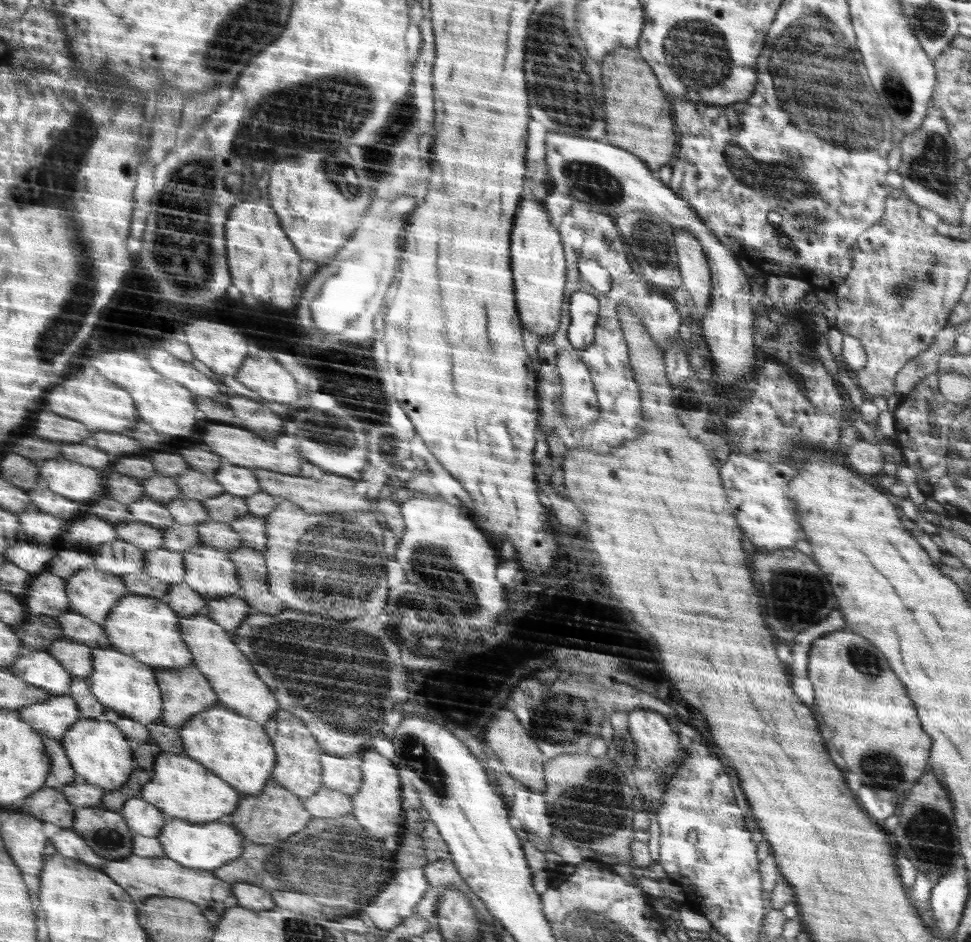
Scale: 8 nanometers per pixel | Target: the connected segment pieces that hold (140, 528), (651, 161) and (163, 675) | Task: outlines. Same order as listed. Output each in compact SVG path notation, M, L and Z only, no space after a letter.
M134 521L116 523L116 529L121 539L130 541L147 551L162 548L166 542L166 535L162 529L146 523Z
M614 48L614 52L602 60L602 80L604 88L608 88L608 140L620 148L628 148L628 152L632 150L657 174L660 168L668 165L676 148L670 102L660 90L658 78L638 52Z
M190 666L181 669L157 669L158 680L162 691L164 691L164 716L160 722L166 726L170 726L176 730L182 730L187 723L190 723L196 714L202 714L212 707L220 705L220 695L212 685L212 681L208 680L208 676L204 674L197 666Z

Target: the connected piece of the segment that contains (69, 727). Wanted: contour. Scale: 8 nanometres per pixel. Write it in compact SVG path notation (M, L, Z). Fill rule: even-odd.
M71 694L55 695L40 704L20 709L22 717L45 737L64 740L82 720L82 711Z

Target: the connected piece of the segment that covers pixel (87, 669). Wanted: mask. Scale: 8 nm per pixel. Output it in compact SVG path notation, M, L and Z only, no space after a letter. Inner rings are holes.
M64 638L54 642L48 652L56 656L64 668L72 671L74 678L87 678L96 670L95 648L78 641Z

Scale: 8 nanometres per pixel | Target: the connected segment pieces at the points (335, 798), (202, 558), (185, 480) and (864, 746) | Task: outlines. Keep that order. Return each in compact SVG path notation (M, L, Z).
M320 788L316 795L305 798L304 808L315 818L340 818L352 814L352 798L348 793Z
M202 544L186 550L186 582L209 600L236 595L243 598L238 565L230 552Z
M190 470L182 474L178 478L178 483L182 487L183 498L186 499L204 501L227 493L224 484L216 480L216 477L198 470Z
M845 628L840 632L814 640L812 650L809 652L810 658L808 658L810 680L816 690L818 708L824 712L822 714L824 726L832 728L830 744L844 758L846 768L850 772L854 772L862 780L862 784L866 784L874 790L890 788L896 794L907 793L926 770L932 740L920 728L920 720L918 720L914 702L908 698L904 684L890 670L888 662L878 652L879 649L872 646L866 638Z

